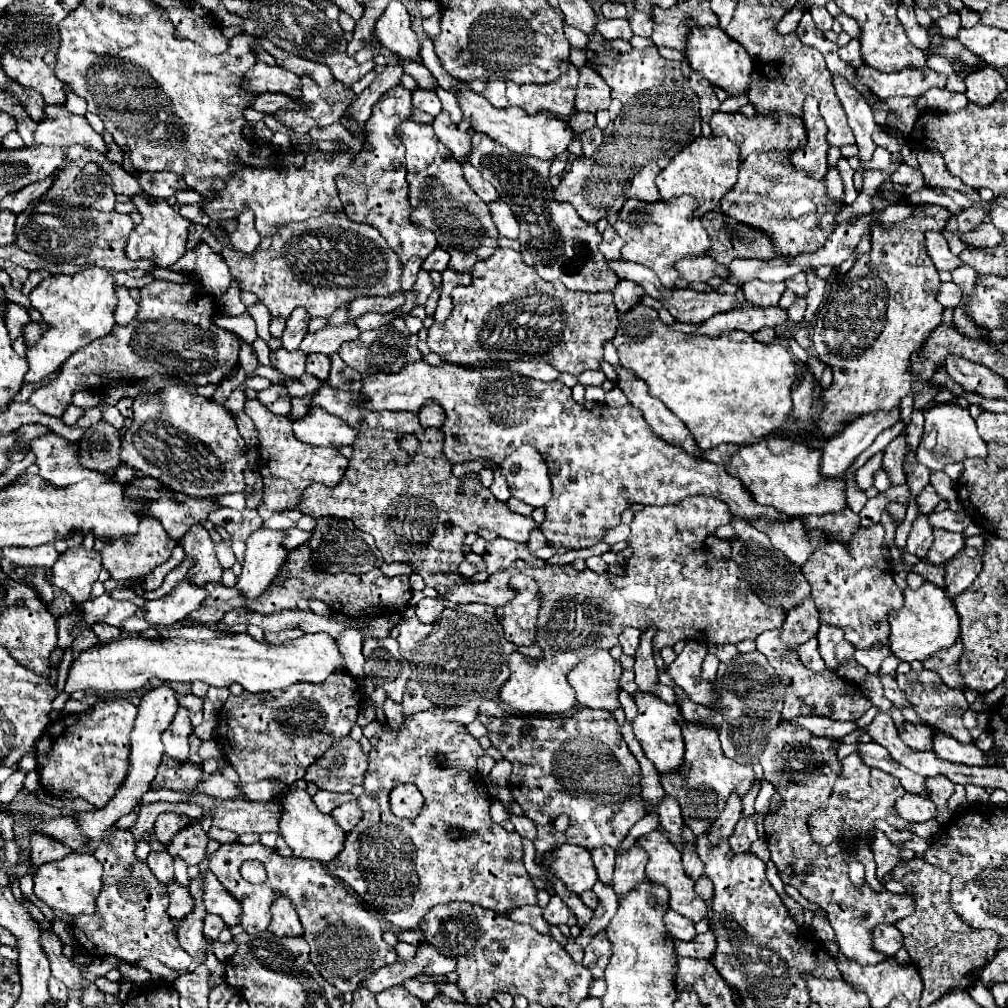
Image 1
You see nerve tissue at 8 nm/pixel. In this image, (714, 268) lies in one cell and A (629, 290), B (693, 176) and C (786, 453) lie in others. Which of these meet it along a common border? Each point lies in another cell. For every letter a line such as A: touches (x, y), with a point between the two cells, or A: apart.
A: apart
B: apart
C: apart

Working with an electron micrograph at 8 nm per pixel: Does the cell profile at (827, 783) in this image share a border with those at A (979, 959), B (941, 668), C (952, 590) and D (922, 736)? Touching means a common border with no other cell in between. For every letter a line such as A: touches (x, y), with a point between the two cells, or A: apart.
A: touches (914, 909)
B: apart
C: apart
D: apart

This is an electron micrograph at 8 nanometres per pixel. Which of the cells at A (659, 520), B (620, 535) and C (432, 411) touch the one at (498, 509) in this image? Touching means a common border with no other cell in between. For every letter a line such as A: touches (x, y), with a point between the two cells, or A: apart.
A: apart
B: apart
C: touches (426, 427)

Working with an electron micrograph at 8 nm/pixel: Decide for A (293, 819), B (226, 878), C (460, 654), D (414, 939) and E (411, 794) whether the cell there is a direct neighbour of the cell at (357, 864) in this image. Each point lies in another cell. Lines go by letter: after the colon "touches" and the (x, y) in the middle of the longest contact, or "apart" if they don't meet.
A: touches (340, 852)
B: touches (353, 892)
C: touches (438, 715)
D: touches (407, 929)
E: touches (419, 792)

